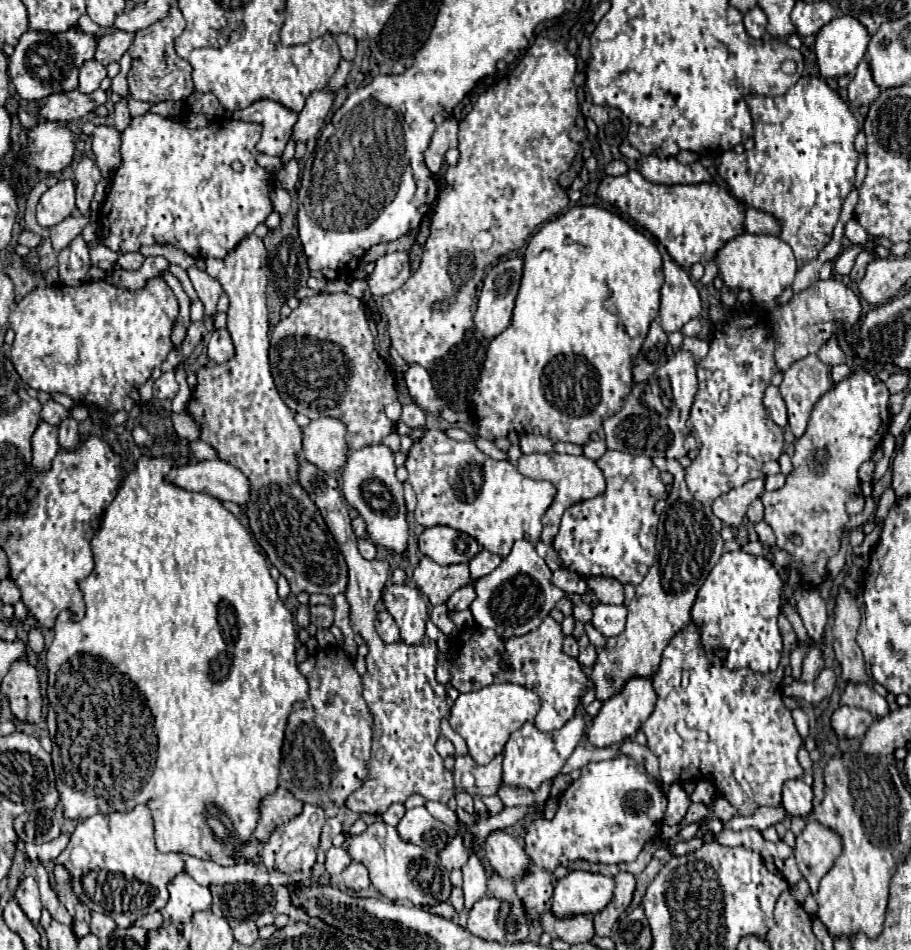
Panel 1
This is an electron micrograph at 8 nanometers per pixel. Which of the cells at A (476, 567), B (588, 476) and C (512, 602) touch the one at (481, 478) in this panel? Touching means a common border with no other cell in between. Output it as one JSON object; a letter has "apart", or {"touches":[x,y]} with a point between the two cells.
{"A":{"touches":[492,553]},"B":{"touches":[553,496]},"C":{"touches":[515,542]}}

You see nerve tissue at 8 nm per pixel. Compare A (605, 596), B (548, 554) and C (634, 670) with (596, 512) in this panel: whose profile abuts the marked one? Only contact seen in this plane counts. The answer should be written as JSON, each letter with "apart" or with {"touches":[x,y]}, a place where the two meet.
{"A":{"touches":[607,576]},"B":{"touches":[558,554]},"C":{"touches":[655,551]}}

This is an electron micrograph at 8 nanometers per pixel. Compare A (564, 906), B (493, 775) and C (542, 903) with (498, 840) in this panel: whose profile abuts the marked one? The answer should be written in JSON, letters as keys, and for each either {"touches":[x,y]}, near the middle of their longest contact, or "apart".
{"A":"apart","B":"apart","C":{"touches":[525,874]}}

